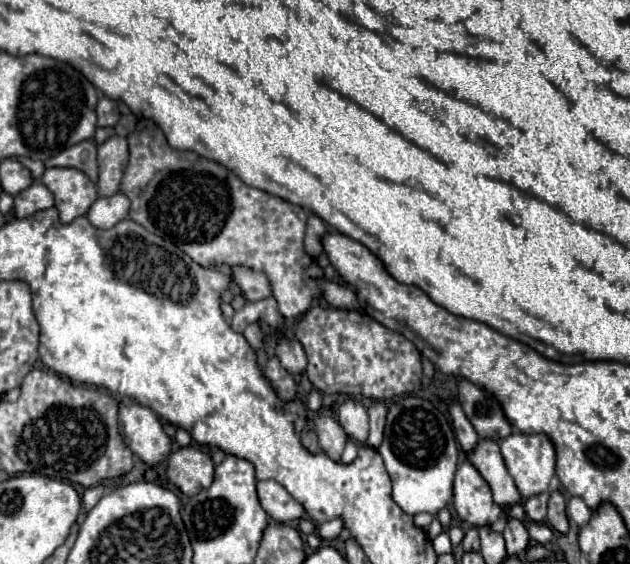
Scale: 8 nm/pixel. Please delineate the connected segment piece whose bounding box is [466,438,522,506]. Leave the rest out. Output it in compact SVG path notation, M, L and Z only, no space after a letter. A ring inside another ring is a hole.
M480 438L478 444L466 454L466 458L468 458L468 462L474 464L474 468L490 484L496 504L512 506L522 500L522 496L516 490L514 480L504 464L498 442L494 442L492 438Z

